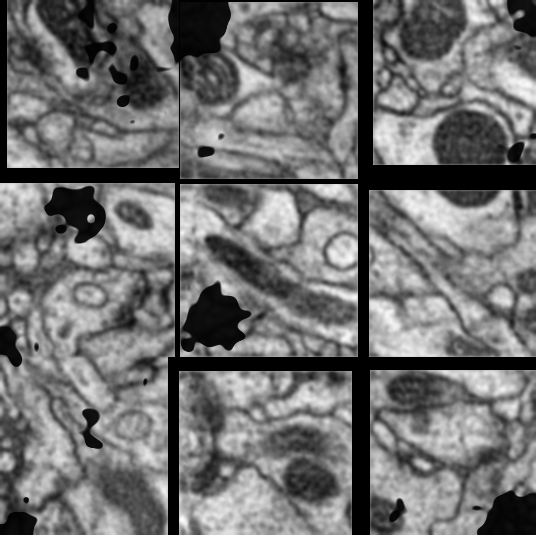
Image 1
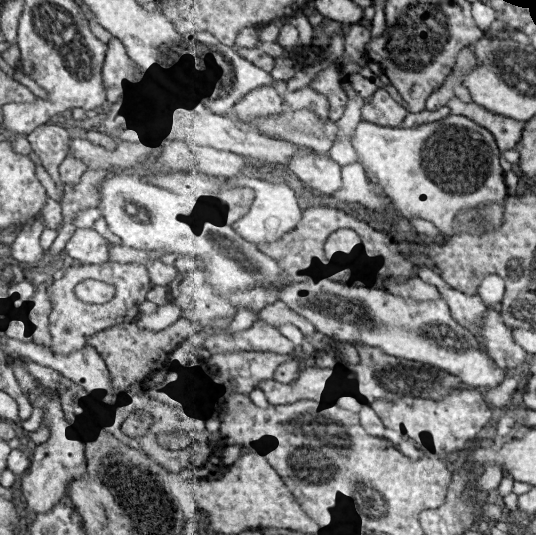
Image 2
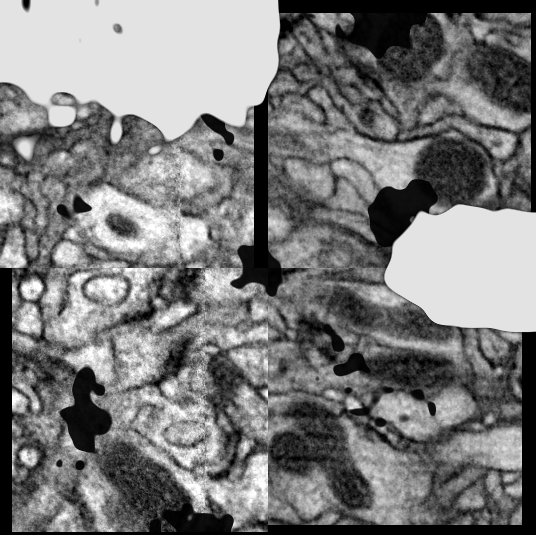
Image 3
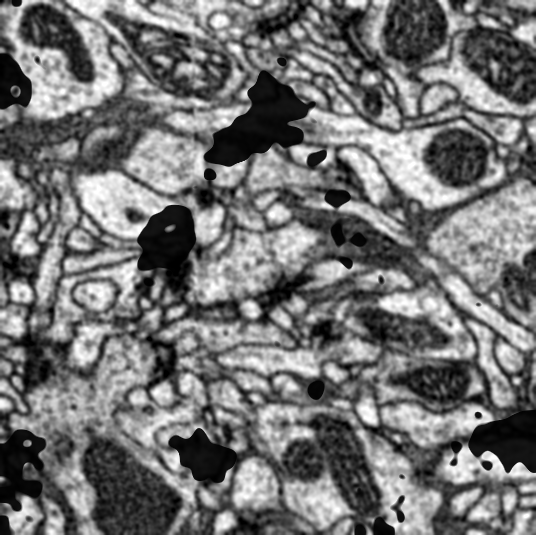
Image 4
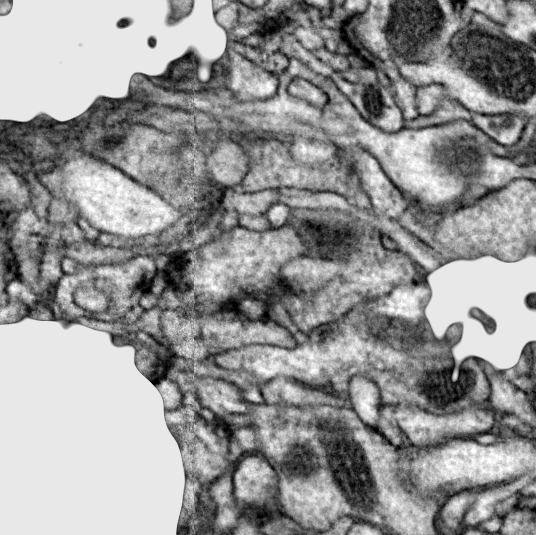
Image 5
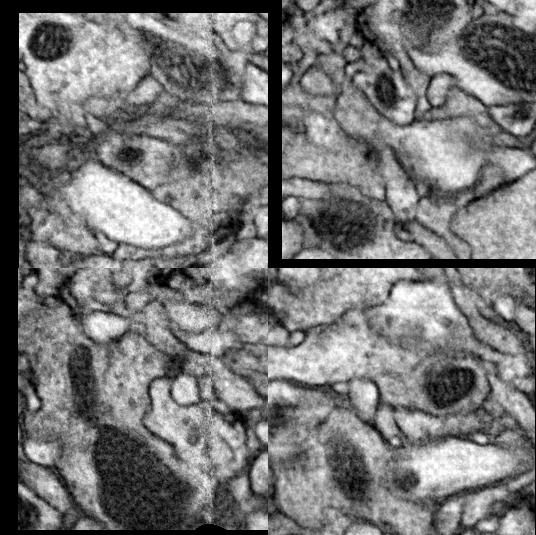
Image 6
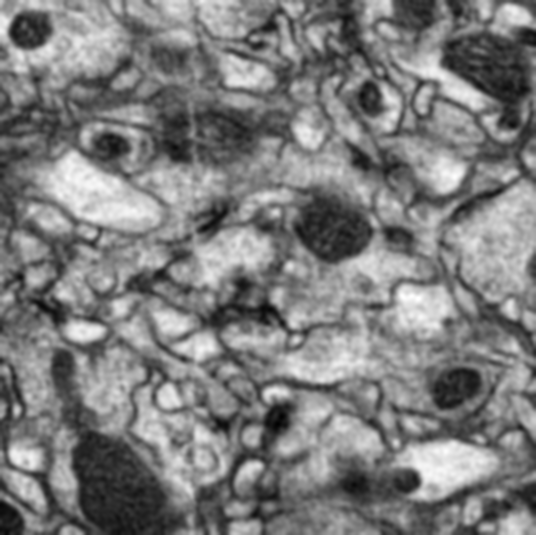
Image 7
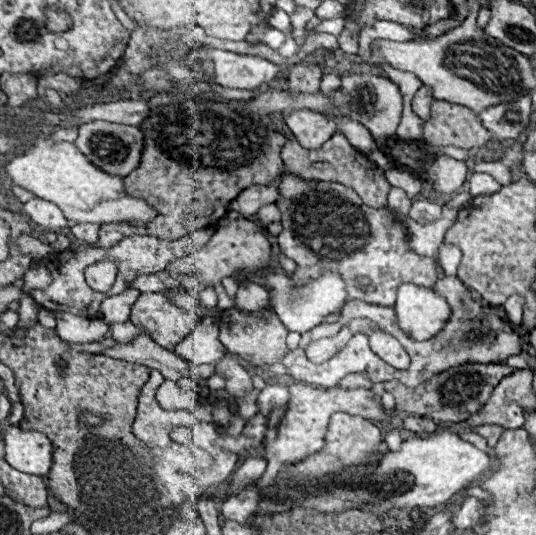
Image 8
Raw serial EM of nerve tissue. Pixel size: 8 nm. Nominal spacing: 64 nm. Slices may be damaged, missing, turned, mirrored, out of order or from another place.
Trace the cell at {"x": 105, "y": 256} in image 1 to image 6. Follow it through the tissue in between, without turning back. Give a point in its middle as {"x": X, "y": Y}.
{"x": 48, "y": 229}

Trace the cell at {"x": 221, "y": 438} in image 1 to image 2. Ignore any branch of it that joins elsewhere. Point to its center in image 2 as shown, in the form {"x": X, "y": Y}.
{"x": 359, "y": 479}

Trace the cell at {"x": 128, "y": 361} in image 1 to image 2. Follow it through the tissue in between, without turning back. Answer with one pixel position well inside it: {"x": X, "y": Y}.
{"x": 131, "y": 354}

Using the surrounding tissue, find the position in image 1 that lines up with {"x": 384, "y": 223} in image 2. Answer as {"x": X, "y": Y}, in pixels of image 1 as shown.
{"x": 395, "y": 234}

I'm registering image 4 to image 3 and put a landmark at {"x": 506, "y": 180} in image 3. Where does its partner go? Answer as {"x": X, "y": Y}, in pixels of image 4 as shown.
{"x": 511, "y": 167}

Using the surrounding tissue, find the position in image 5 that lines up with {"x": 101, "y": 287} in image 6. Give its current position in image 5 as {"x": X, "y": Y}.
{"x": 84, "y": 293}

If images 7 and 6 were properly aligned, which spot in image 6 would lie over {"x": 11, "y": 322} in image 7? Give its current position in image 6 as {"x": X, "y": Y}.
{"x": 28, "y": 316}

